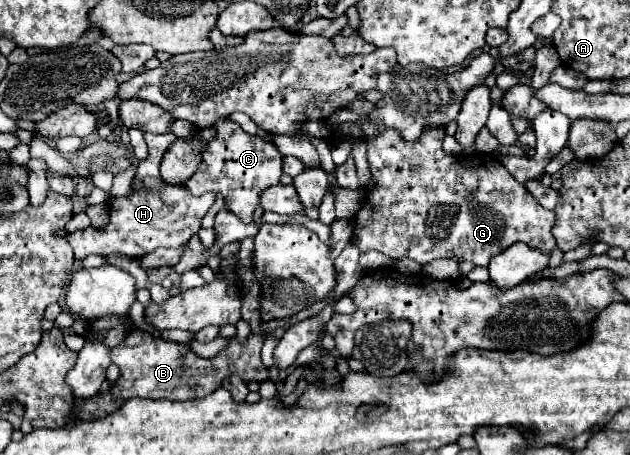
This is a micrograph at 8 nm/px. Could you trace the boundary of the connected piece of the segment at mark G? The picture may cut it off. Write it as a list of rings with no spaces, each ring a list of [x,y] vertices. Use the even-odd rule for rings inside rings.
[[[445,128],[423,130],[415,142],[403,142],[397,130],[381,130],[375,138],[367,140],[367,162],[375,186],[367,190],[363,208],[355,214],[353,242],[361,252],[379,250],[391,260],[411,258],[419,264],[427,264],[435,258],[455,258],[471,260],[477,266],[487,266],[489,260],[509,248],[515,242],[523,242],[533,248],[543,248],[543,252],[553,252],[555,238],[551,234],[555,214],[545,210],[531,192],[519,184],[509,170],[493,154],[471,154],[449,156],[441,148],[441,136]]]

